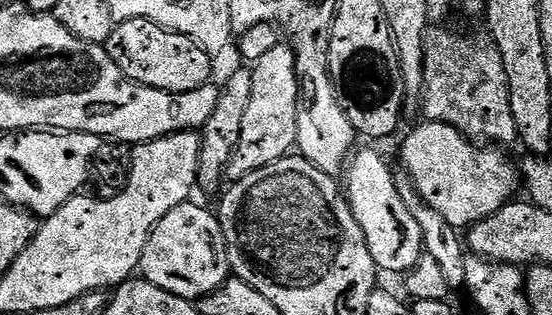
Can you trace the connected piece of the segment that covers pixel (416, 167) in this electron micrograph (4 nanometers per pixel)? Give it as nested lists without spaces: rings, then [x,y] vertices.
[[[424,123],[419,125],[405,140],[405,149],[401,152],[402,158],[405,159],[403,168],[404,171],[409,173],[414,186],[417,187],[418,194],[432,208],[439,210],[439,214],[443,214],[443,218],[447,218],[447,222],[451,222],[451,226],[455,226],[459,230],[468,229],[479,221],[485,220],[491,214],[495,214],[502,206],[510,203],[516,197],[513,195],[517,192],[517,184],[519,188],[519,168],[516,168],[501,153],[504,151],[500,147],[478,147],[468,136],[464,136],[458,128],[452,128],[446,124]]]

